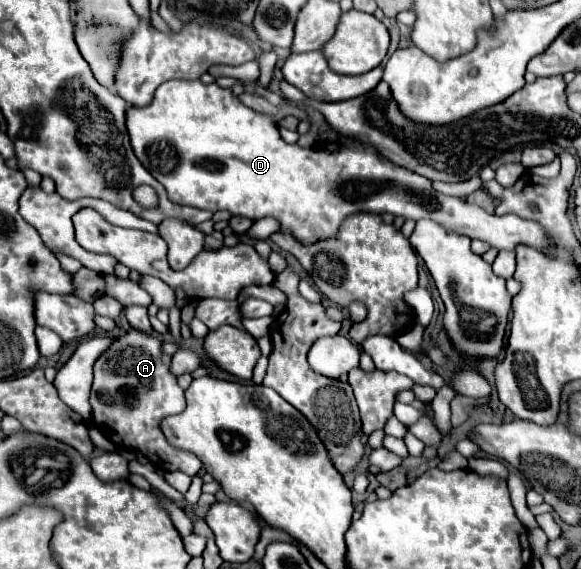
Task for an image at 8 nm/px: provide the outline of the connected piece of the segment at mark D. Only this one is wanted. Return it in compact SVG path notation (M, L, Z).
M201 80L163 82L157 88L155 98L149 106L143 108L129 106L129 110L125 110L125 126L135 156L165 186L171 202L187 204L211 212L229 210L233 216L245 216L251 220L273 216L281 222L283 230L291 228L293 236L299 238L301 244L313 244L317 240L333 236L341 220L347 218L349 214L389 212L403 218L437 220L445 228L465 234L469 238L485 240L497 250L515 250L519 244L523 244L541 250L551 258L557 254L557 244L537 222L523 220L513 214L495 216L475 204L463 202L461 198L445 196L433 190L431 180L421 178L419 174L409 172L391 162L381 162L377 150L371 144L363 142L363 146L357 148L335 144L335 150L299 148L297 144L287 144L279 136L277 124L269 116L253 112L251 108L241 104L231 90L225 90L217 84L203 84Z

